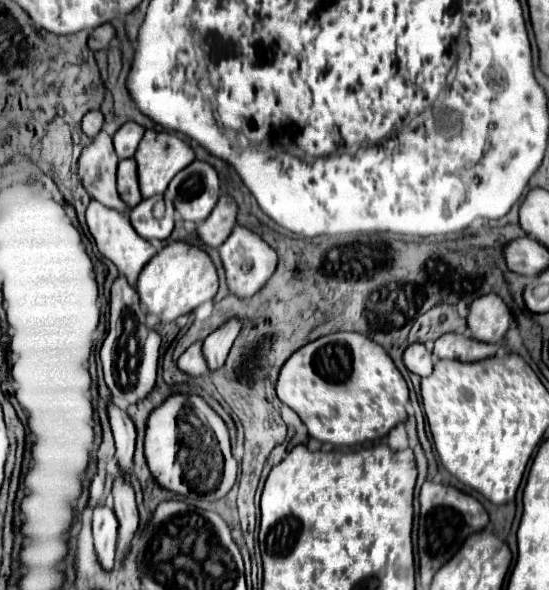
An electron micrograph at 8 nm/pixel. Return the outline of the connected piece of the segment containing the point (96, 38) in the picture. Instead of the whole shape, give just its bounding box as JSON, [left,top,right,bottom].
[88,24,116,50]

